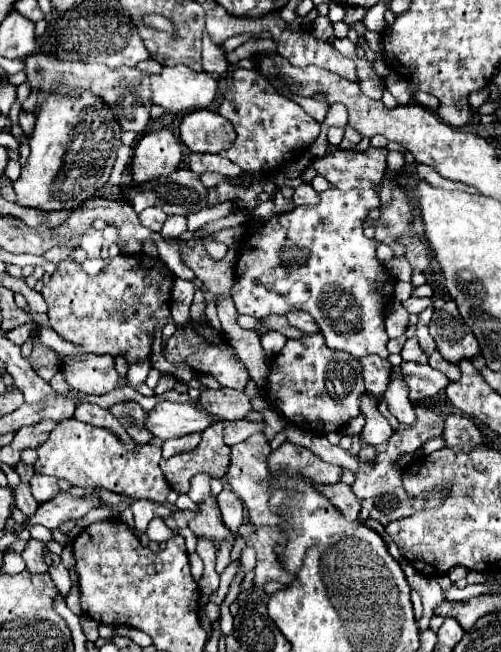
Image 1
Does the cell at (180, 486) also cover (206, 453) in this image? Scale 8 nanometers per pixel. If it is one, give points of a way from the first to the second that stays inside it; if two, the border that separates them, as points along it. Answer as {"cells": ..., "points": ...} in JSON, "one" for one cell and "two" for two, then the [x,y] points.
{"cells":"one","points":[[183,482]]}

